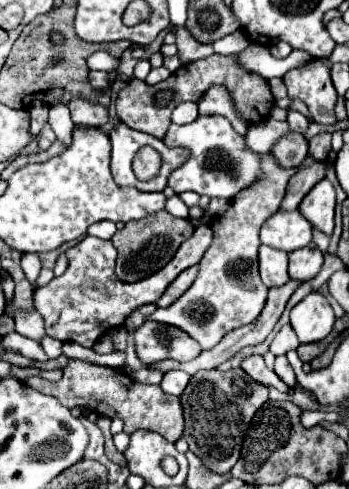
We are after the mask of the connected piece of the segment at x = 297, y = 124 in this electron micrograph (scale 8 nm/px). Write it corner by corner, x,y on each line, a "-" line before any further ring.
288,110
288,118
286,120
288,120
290,128
296,130
296,132
300,132
300,134
304,134
306,128
308,128
308,118
304,114
296,112
296,110

